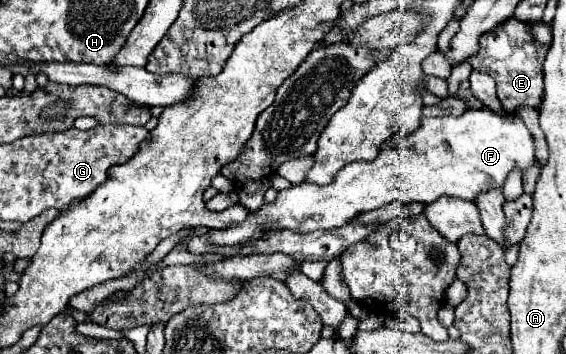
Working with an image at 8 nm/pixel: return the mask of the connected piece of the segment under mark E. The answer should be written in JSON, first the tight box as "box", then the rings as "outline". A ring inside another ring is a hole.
{"box":[468,18,548,112],"outline":[[[508,18],[498,26],[498,30],[490,30],[482,34],[480,50],[474,58],[468,58],[472,70],[490,74],[496,82],[498,100],[504,110],[514,112],[516,106],[532,106],[538,108],[542,102],[542,64],[546,58],[548,48],[540,46],[532,40],[530,30],[526,24],[518,22],[516,18]]]}

